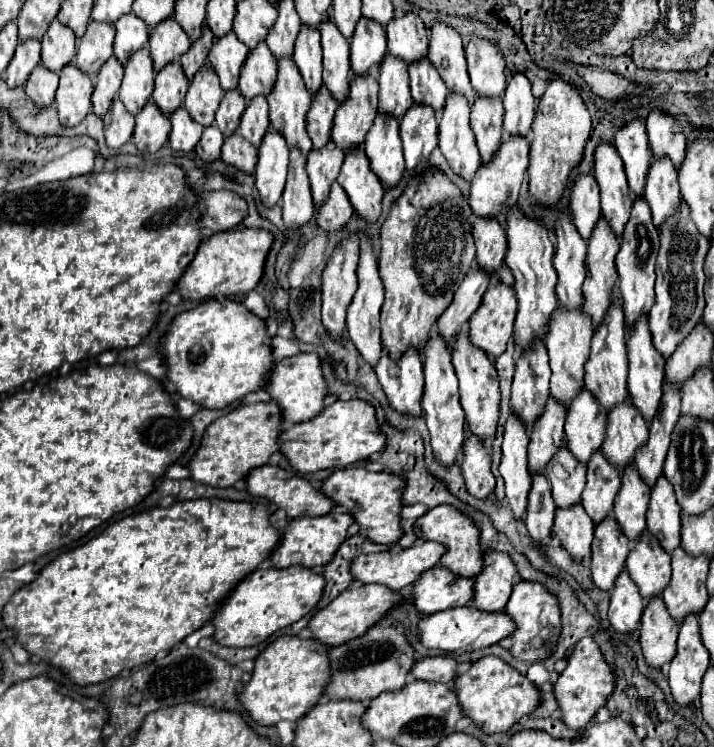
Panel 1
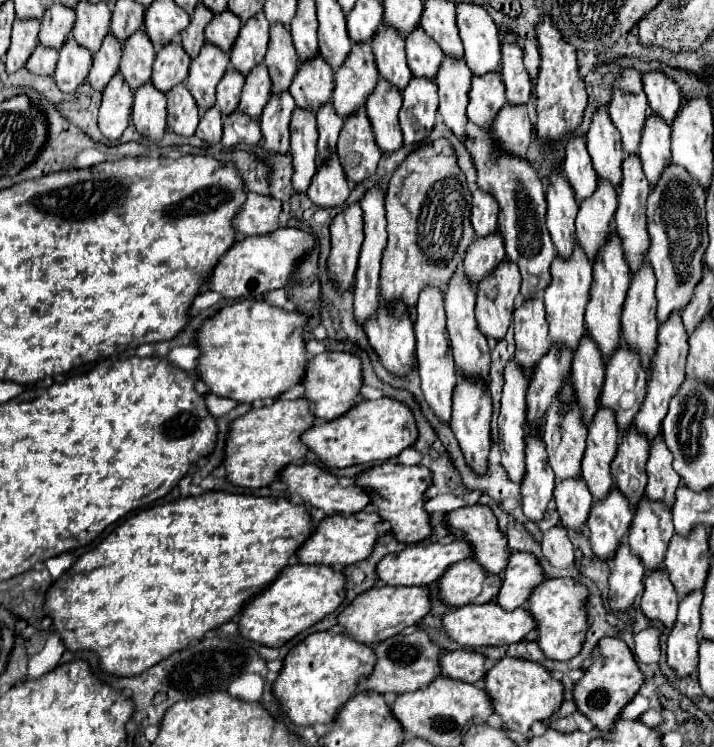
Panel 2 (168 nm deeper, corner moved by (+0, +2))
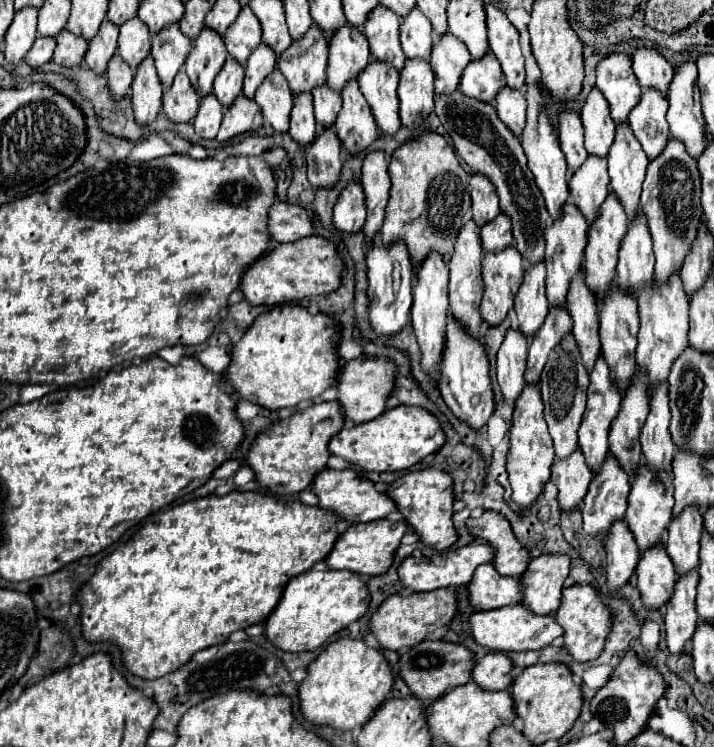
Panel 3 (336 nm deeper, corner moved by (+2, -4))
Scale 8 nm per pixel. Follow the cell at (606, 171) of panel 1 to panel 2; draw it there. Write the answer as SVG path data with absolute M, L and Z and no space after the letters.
M600 108L592 116L586 142L588 142L588 152L592 156L592 164L598 178L610 182L614 188L620 188L620 182L622 182L620 164L624 162L624 152L620 148L620 134L608 120L606 108Z

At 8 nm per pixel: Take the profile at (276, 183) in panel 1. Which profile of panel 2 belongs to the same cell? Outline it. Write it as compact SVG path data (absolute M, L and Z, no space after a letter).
M290 92L284 96L272 96L264 116L260 116L260 128L264 134L264 150L268 154L288 154L290 152L290 116L296 108Z

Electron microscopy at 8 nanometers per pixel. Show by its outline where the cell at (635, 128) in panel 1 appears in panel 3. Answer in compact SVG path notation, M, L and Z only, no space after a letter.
M628 54L604 56L596 66L596 86L606 96L614 122L626 122L626 114L630 114L642 94L632 70L632 58Z

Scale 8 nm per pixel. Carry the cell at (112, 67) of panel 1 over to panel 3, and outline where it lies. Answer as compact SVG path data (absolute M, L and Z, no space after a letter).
M104 20L100 24L98 34L90 40L88 52L84 56L84 62L88 68L92 68L94 72L106 72L106 66L110 62L110 58L114 56L118 46L118 26Z

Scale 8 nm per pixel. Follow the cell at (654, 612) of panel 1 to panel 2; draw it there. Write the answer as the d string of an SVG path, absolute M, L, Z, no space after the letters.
M664 570L656 572L656 576L644 578L644 594L642 594L642 612L650 622L660 622L666 630L674 628L676 622L678 596L668 580Z

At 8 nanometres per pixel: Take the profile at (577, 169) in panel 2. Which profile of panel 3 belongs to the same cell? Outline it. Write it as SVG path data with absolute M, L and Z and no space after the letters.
M564 110L558 118L560 146L568 160L568 172L574 172L586 160L588 152L584 148L584 128L580 122L580 114L576 110Z

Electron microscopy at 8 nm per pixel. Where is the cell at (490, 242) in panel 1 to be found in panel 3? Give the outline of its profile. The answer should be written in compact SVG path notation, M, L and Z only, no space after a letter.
M476 172L470 176L468 192L472 196L472 218L478 220L478 226L484 226L486 222L490 222L490 218L500 214L496 188L484 174Z

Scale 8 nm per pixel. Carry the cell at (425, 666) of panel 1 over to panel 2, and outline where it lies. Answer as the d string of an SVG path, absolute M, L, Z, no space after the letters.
M456 650L456 652L444 652L440 656L440 674L460 680L460 682L470 682L476 684L484 678L484 656L476 652L466 652L466 650Z

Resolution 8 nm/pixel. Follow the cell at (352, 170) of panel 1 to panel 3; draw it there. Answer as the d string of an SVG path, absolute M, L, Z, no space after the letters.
M352 78L342 88L342 110L334 122L342 146L350 152L362 152L378 138L378 126L368 102L362 98L358 80Z

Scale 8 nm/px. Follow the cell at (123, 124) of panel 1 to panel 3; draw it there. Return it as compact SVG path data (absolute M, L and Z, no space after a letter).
M114 54L114 58L108 64L108 86L114 98L122 98L124 94L128 94L132 78L134 78L132 68L118 54Z

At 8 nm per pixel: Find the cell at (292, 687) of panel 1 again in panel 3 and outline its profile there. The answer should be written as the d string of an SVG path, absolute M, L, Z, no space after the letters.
M340 638L308 666L308 678L300 684L300 708L310 722L354 730L356 726L364 726L378 706L388 700L392 686L394 672L376 648L370 648L360 638Z

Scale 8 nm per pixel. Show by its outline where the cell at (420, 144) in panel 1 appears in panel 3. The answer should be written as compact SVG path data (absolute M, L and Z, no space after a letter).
M406 60L400 70L400 120L406 128L416 128L434 112L434 72L426 60Z

